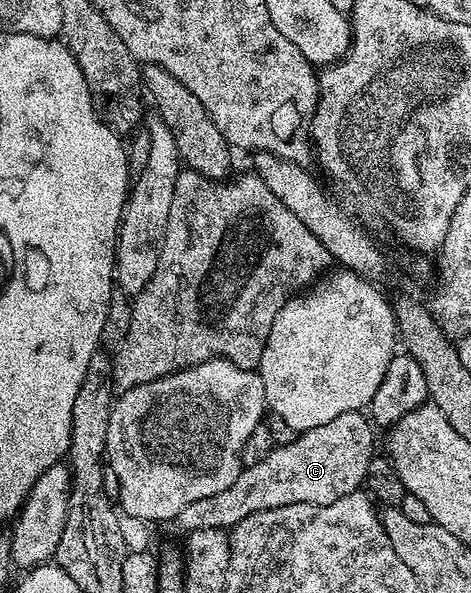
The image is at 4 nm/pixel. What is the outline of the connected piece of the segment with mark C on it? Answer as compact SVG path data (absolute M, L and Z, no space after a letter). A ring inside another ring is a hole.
M348 412L331 418L331 422L323 426L315 426L315 430L297 434L289 445L274 447L263 462L255 462L250 468L242 467L239 478L235 478L227 490L183 506L175 521L176 527L181 527L185 534L212 528L232 530L243 518L259 510L292 504L330 504L358 491L365 483L367 466L375 455L373 432L375 428L368 415Z

